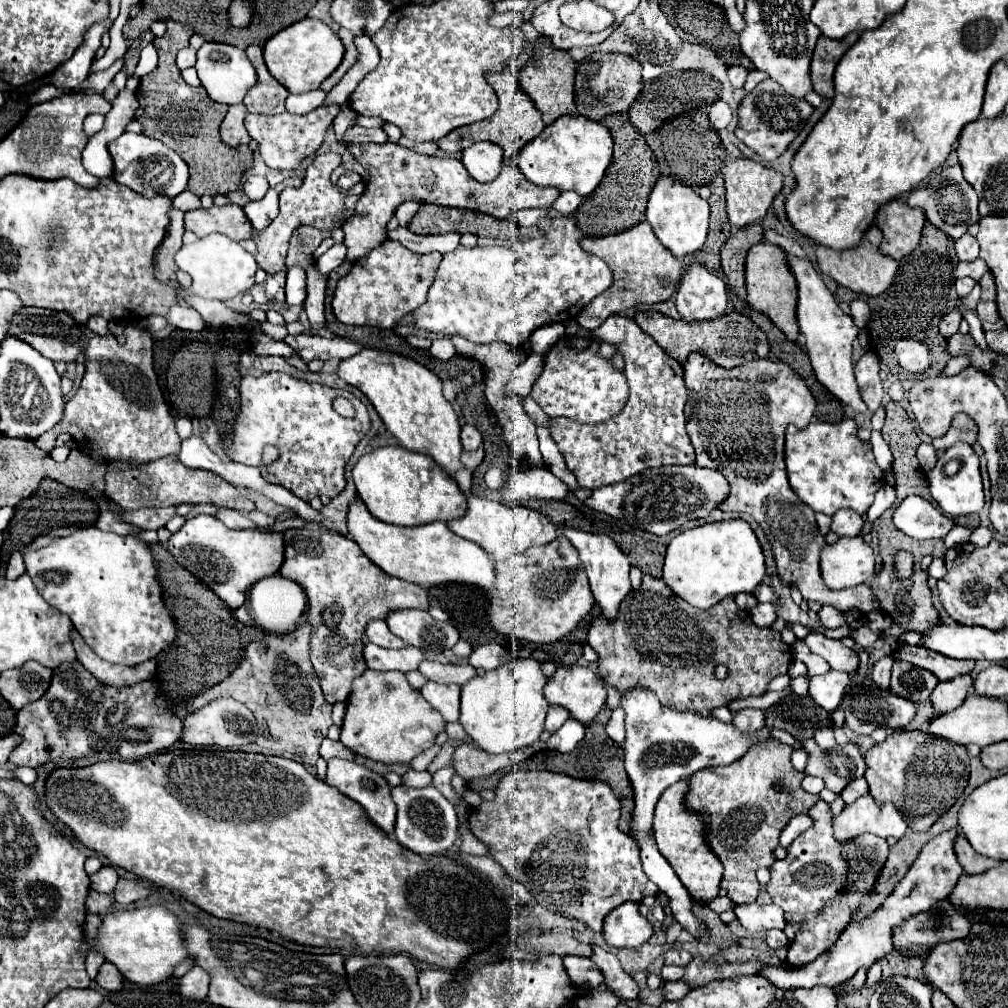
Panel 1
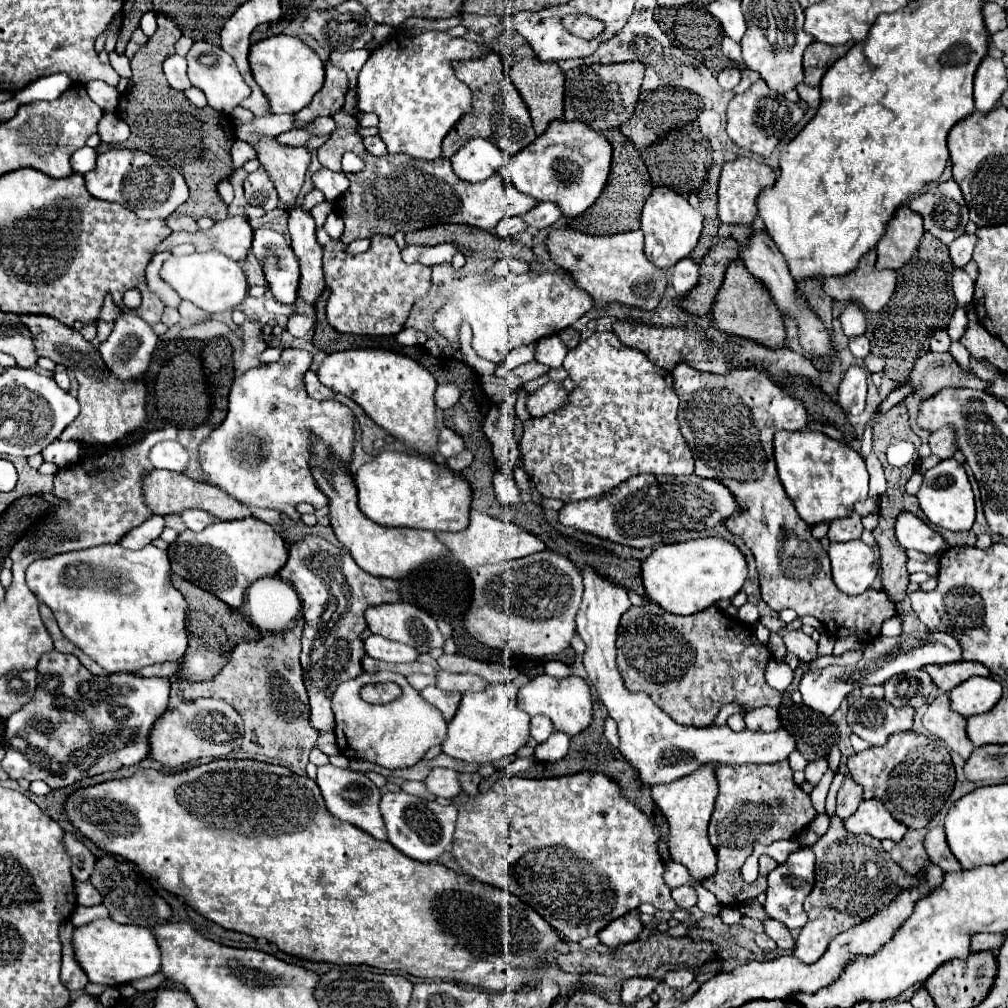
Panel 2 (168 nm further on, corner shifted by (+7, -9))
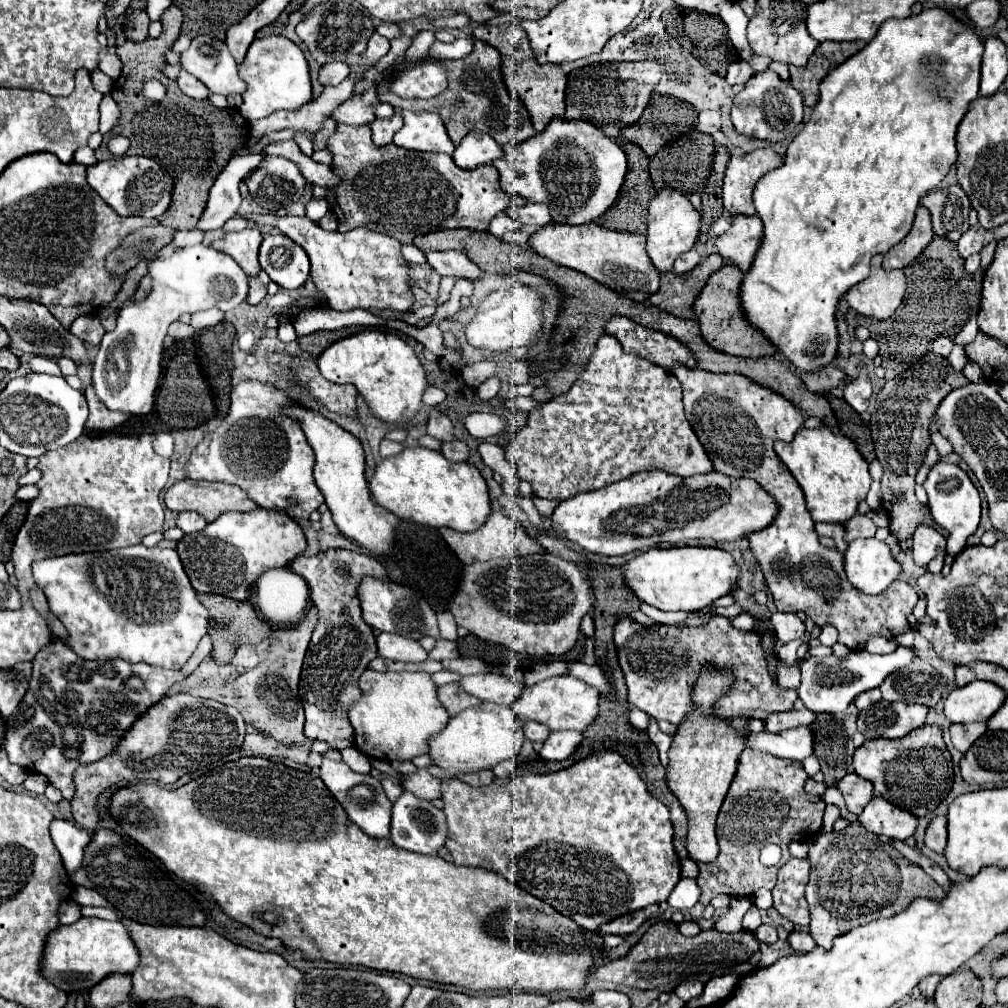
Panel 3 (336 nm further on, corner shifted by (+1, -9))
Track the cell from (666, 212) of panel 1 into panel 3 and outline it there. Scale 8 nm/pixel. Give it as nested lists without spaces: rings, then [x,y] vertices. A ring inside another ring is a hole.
[[[664,188],[650,200],[646,238],[648,238],[648,256],[658,272],[670,272],[674,260],[694,246],[698,232],[700,232],[700,214],[694,210],[694,206],[684,194],[672,188]]]

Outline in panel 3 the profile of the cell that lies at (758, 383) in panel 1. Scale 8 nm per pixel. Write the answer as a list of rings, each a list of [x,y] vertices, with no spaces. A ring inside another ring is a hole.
[[[674,366],[672,374],[682,384],[686,418],[714,462],[714,470],[760,482],[778,502],[776,520],[768,528],[748,536],[776,608],[780,612],[806,612],[820,628],[832,624],[838,630],[838,642],[850,650],[862,650],[872,636],[896,638],[908,632],[908,616],[918,602],[918,592],[900,580],[892,582],[878,596],[866,596],[854,590],[846,578],[842,554],[818,542],[802,488],[774,452],[776,440],[792,442],[796,430],[802,428],[804,414],[780,394],[756,386],[750,378],[738,374],[710,374],[686,366]]]

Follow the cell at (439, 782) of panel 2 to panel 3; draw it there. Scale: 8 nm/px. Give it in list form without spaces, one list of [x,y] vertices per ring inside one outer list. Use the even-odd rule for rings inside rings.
[[[416,770],[412,774],[406,774],[400,784],[406,792],[412,792],[416,798],[422,800],[440,798],[440,780],[434,778],[428,770]]]

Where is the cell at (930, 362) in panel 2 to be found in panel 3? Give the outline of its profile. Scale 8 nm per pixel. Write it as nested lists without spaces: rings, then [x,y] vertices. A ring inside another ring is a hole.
[[[928,352],[916,364],[908,366],[902,374],[888,380],[876,396],[876,408],[870,418],[872,440],[876,458],[884,468],[882,476],[882,506],[890,514],[890,528],[898,540],[906,540],[914,534],[918,524],[932,522],[930,510],[922,506],[914,496],[914,476],[922,466],[924,454],[930,446],[930,422],[938,404],[948,392],[964,386],[968,380],[950,368],[948,360]]]

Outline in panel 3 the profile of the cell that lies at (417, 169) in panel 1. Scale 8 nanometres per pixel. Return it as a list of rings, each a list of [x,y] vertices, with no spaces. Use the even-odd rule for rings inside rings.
[[[338,126],[334,136],[328,140],[328,150],[334,154],[332,172],[340,178],[338,186],[328,188],[326,200],[330,212],[338,218],[338,230],[348,232],[356,226],[378,230],[386,236],[396,238],[400,244],[412,244],[418,234],[430,234],[444,228],[470,228],[488,230],[490,220],[506,212],[512,204],[526,204],[528,200],[510,196],[500,182],[500,174],[494,166],[478,166],[474,170],[460,170],[452,156],[436,152],[414,152],[396,144],[374,146],[370,126]]]

